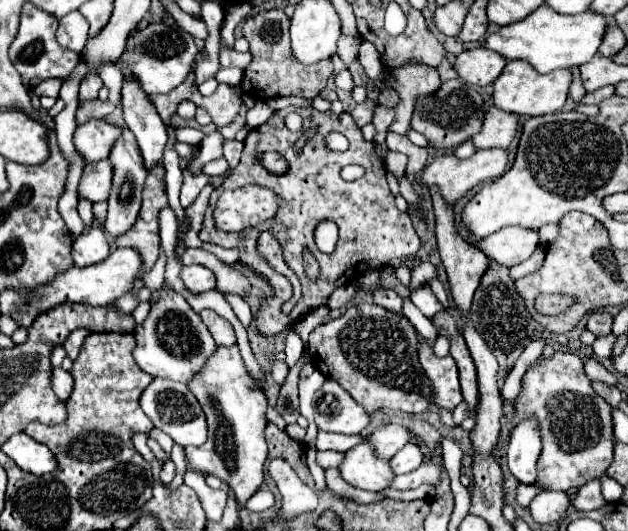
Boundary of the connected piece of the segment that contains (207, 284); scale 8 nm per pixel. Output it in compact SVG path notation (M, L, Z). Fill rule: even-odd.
M183 265L179 279L183 281L185 289L193 295L215 289L215 275L211 269L203 267L203 265L189 265L189 267Z

